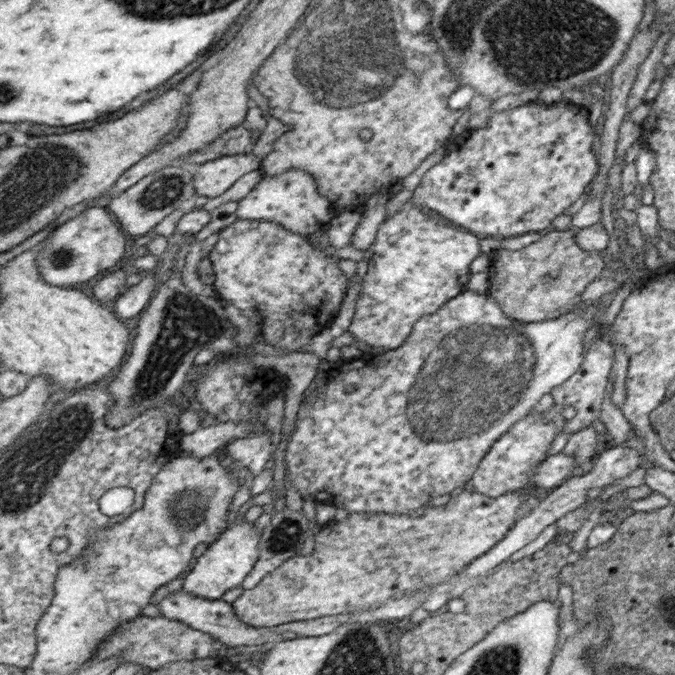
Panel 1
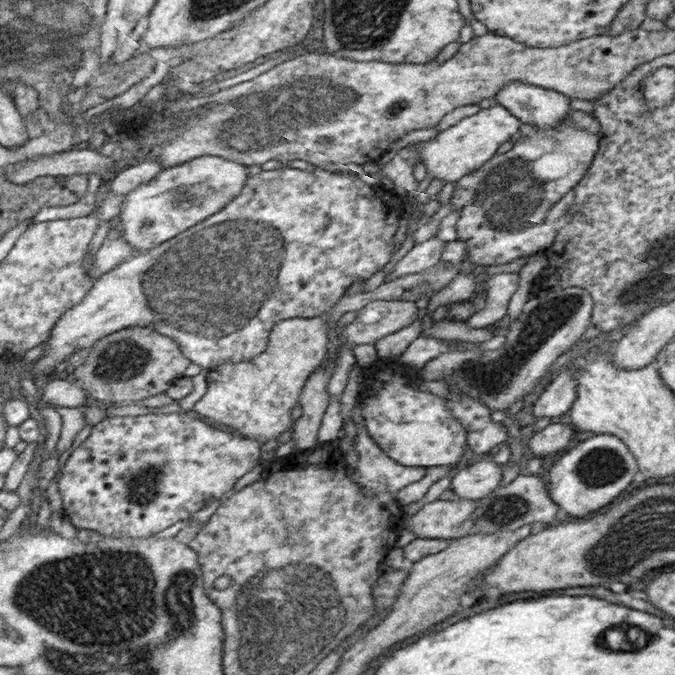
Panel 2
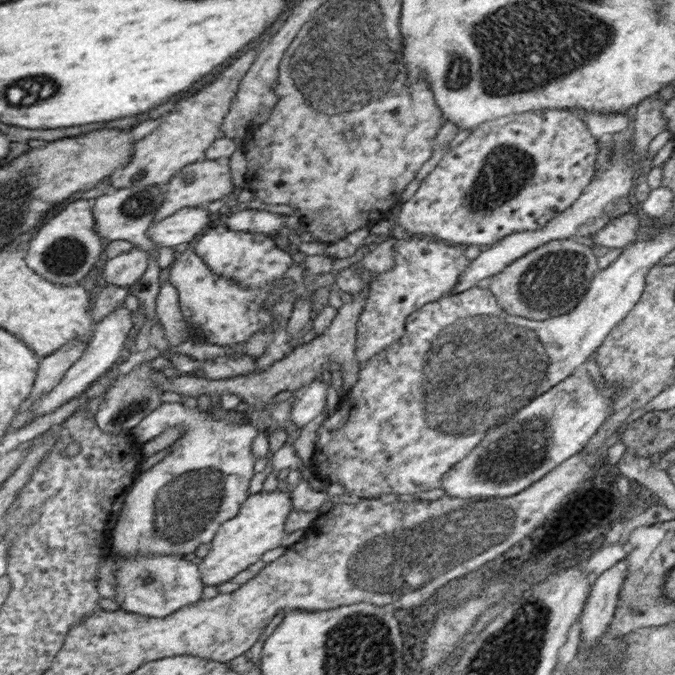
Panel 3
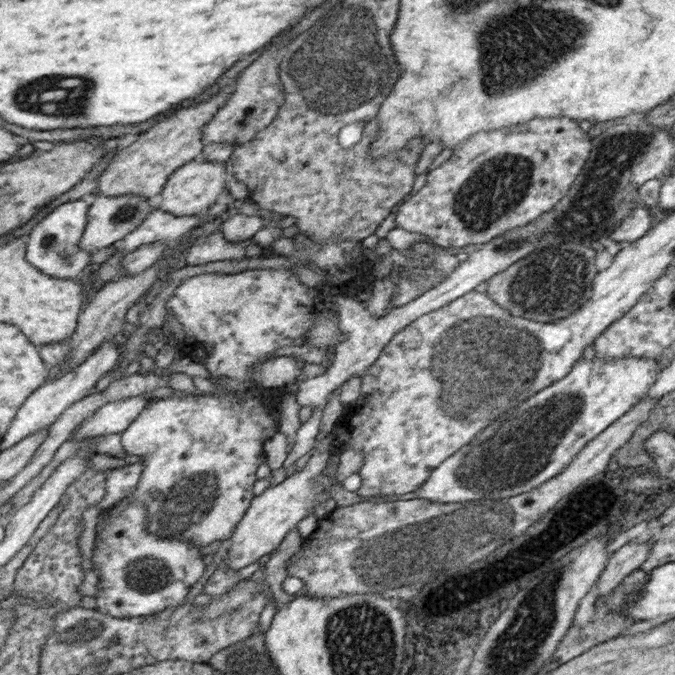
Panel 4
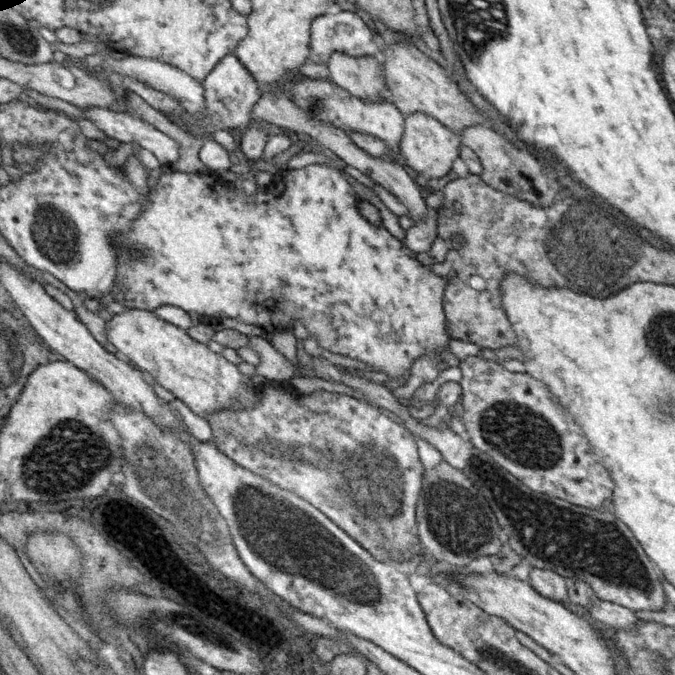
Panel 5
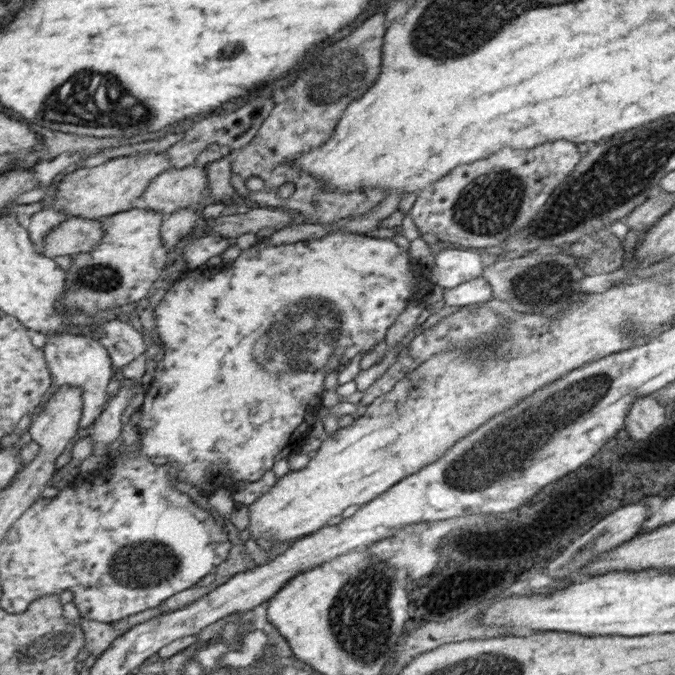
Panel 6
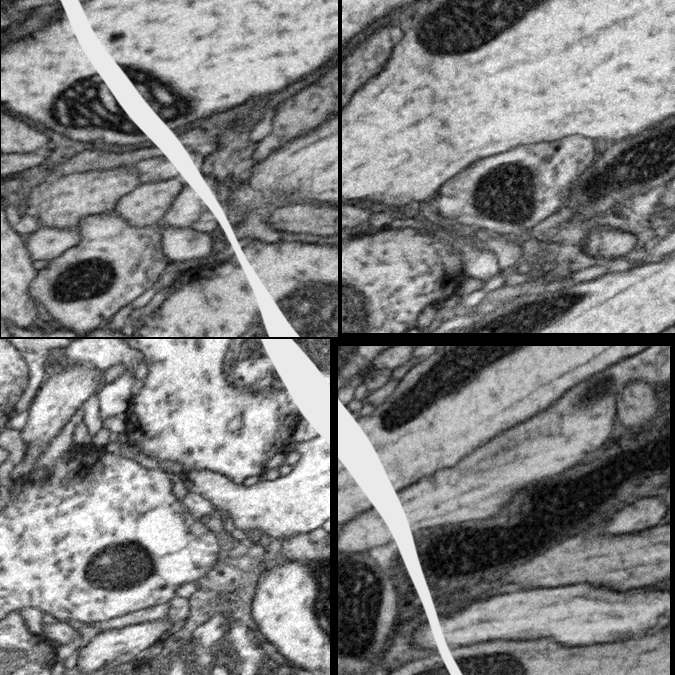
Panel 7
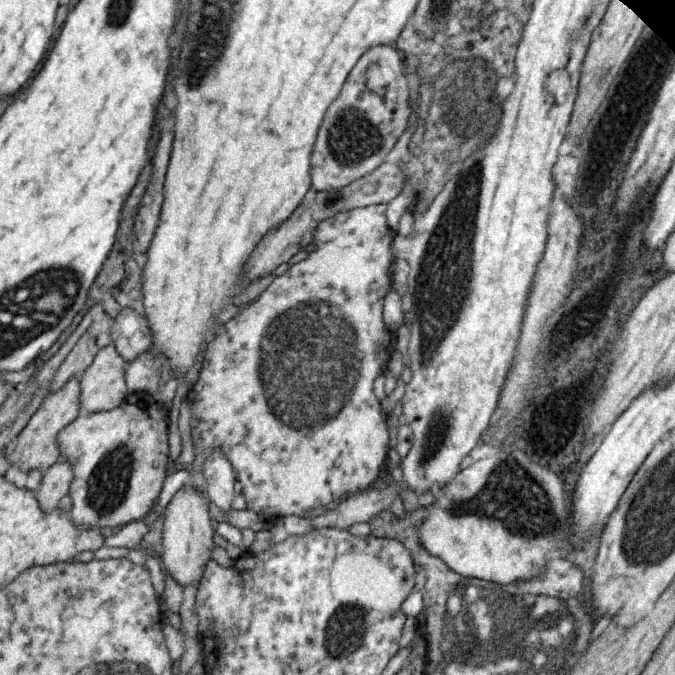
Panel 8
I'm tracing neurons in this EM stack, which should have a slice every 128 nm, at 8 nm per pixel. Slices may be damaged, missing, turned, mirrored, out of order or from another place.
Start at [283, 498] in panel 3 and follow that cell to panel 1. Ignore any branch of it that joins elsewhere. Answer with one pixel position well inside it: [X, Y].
[227, 562]

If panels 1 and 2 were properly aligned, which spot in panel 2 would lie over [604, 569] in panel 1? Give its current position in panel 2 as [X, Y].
[121, 68]

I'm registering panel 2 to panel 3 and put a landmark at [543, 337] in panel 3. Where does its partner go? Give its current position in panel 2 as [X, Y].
[142, 306]

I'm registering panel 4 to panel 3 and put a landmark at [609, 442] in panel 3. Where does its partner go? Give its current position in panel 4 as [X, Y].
[609, 442]

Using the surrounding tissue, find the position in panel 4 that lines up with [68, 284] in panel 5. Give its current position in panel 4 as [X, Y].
[197, 574]

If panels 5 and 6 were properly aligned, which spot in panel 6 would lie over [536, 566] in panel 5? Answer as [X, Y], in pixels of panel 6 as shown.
[619, 226]

